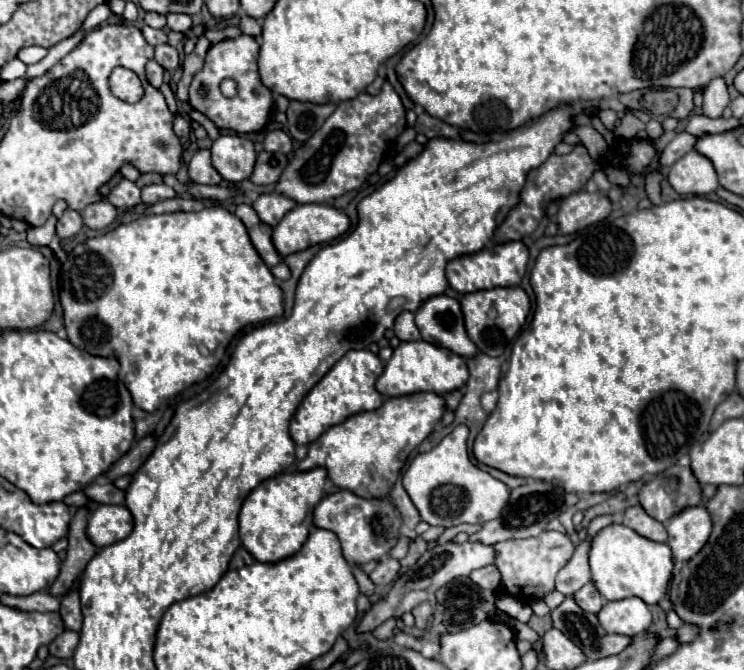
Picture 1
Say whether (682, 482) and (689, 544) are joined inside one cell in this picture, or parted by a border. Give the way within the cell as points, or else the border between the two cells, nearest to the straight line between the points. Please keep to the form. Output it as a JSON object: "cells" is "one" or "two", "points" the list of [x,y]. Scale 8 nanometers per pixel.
{"cells":"two","points":[[664,524],[667,523],[668,520],[671,520],[672,516],[679,515],[679,513],[683,512],[686,508],[700,506],[705,507]]}

